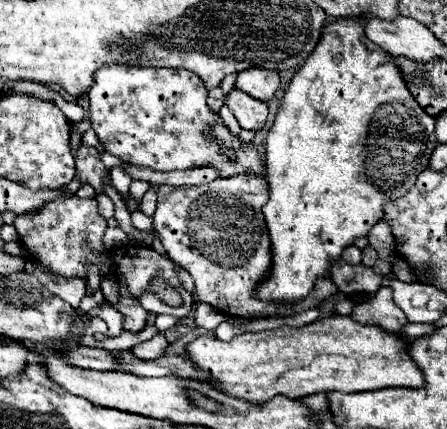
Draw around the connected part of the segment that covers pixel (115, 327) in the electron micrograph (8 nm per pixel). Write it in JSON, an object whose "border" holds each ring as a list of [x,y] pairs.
{"border":[[[104,303],[102,306],[96,307],[86,314],[80,314],[80,318],[92,318],[92,316],[99,316],[103,319],[109,327],[109,337],[117,337],[122,333],[123,316],[117,310]]]}

